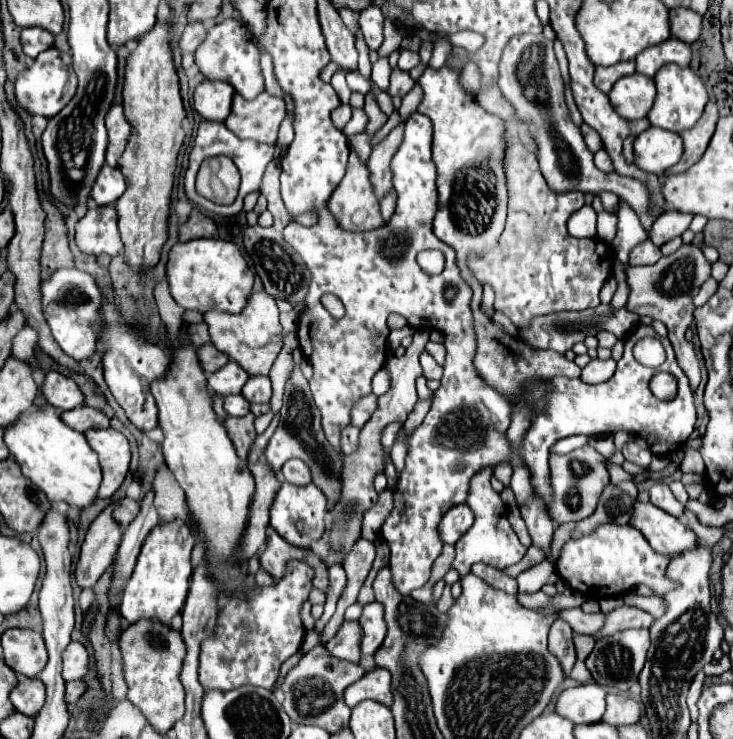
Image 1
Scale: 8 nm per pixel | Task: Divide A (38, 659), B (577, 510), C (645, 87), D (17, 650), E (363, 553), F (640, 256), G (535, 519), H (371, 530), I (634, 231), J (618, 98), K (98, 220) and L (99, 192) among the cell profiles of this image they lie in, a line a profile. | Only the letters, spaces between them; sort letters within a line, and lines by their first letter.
A D
B
C J
E
F
G
H
I
K
L

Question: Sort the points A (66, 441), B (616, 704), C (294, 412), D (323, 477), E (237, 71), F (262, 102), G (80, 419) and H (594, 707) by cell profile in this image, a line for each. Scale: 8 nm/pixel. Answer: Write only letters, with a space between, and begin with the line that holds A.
A
B
C D
E
F
G
H

